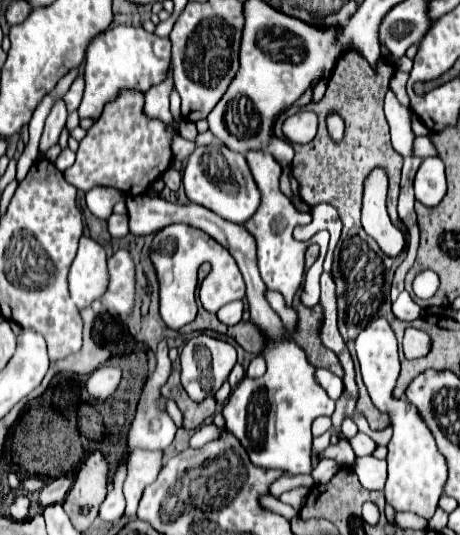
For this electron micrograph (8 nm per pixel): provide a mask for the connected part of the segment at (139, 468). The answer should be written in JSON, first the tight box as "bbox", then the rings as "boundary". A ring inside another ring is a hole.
{"bbox":[123,450,163,518],"boundary":[[[133,450],[129,454],[127,478],[123,484],[123,494],[127,500],[125,518],[133,518],[137,514],[137,506],[145,486],[153,484],[163,468],[163,452],[149,452],[149,450]]]}

